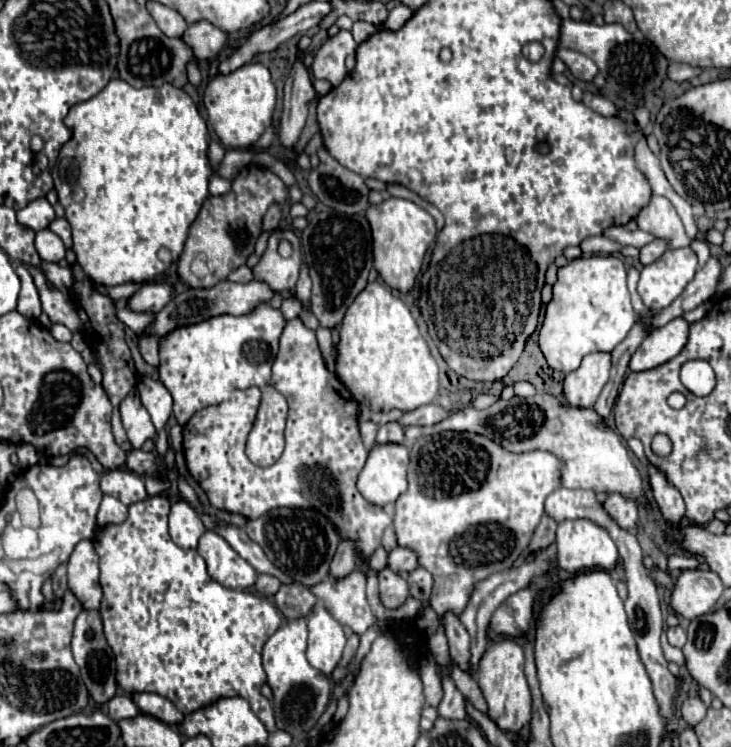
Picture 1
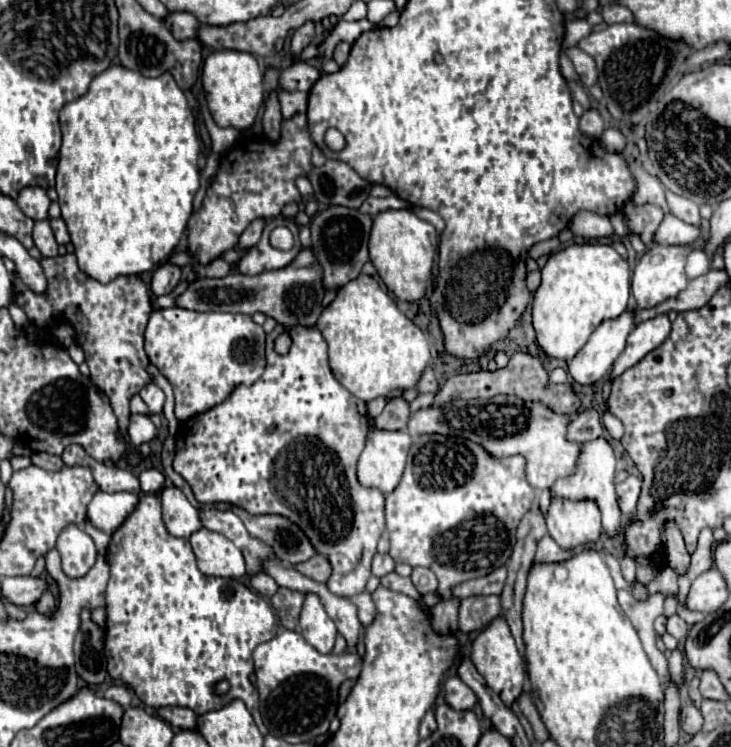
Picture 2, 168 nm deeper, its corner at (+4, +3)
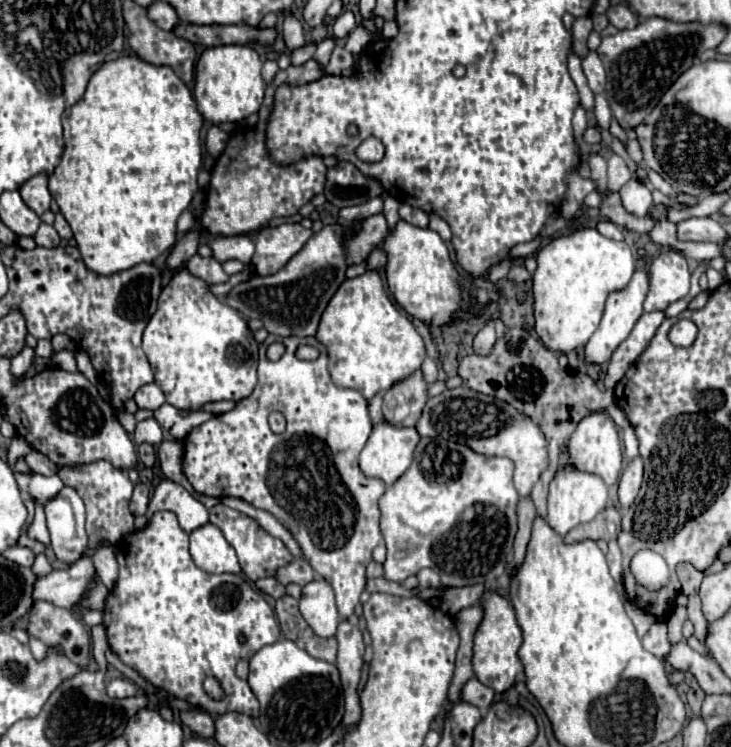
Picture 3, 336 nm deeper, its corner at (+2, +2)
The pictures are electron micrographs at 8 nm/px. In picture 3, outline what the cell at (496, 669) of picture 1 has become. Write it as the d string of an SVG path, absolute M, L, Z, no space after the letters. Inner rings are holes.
M489 589L483 593L483 609L485 609L485 617L475 633L473 671L483 685L489 685L495 693L505 693L515 685L517 675L523 671L523 665L517 657L517 651L521 647L521 629L517 625L511 603Z

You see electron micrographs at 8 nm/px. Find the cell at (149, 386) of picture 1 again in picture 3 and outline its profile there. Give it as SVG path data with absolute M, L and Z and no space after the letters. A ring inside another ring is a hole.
M149 383L143 385L137 393L135 393L135 403L139 405L139 409L159 409L165 403L165 393L161 391L159 385Z

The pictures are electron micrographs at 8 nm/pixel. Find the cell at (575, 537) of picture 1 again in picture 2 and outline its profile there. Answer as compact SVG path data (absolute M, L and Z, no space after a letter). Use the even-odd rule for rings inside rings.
M559 496L551 498L547 508L547 530L551 538L563 548L577 548L587 542L595 542L601 534L601 512L595 500L561 500Z

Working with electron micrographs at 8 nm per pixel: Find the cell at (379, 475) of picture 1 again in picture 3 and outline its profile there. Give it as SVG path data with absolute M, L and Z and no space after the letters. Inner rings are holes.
M379 423L359 455L359 467L365 477L381 479L385 485L393 485L401 473L411 465L413 451L419 443L419 433L415 427L391 427Z

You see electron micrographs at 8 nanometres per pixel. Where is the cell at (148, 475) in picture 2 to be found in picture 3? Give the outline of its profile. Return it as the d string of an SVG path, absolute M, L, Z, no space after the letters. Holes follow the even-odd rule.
M137 483L133 497L131 497L131 513L133 515L145 515L147 513L147 505L149 505L149 489L145 483Z

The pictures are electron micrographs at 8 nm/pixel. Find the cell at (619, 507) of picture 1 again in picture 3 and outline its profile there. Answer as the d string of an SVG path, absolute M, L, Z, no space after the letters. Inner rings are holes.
M635 457L627 469L623 471L621 479L619 479L619 505L621 509L629 509L639 493L643 481L643 461L641 457Z

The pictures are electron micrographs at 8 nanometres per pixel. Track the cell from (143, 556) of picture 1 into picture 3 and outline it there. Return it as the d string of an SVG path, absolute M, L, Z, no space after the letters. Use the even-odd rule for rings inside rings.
M169 511L153 513L143 529L125 535L115 545L115 555L119 563L119 577L107 597L103 611L103 623L113 653L117 653L125 665L147 677L155 687L165 689L171 697L183 699L189 705L205 709L211 717L229 711L259 717L259 701L253 695L249 683L235 675L235 665L239 659L247 659L261 647L281 639L275 611L269 607L263 595L255 591L241 575L209 575L207 571L199 569L189 555L189 535L179 527L177 517ZM209 675L223 683L223 701L213 701L203 691L203 681Z

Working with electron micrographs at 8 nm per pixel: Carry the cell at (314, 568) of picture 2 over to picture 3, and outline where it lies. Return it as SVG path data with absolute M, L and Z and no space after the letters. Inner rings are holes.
M297 557L297 559L293 559L289 565L281 567L275 577L277 577L277 581L283 583L283 585L287 585L287 583L297 583L297 585L303 587L303 585L311 583L313 579L317 579L317 573L315 573L315 569L309 565L309 561L305 561L303 557Z

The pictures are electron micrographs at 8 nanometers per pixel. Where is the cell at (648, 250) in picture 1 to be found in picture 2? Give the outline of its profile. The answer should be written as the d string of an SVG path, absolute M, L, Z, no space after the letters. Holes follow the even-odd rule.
M665 214L657 228L655 240L665 246L667 244L693 244L699 236L701 236L701 226L687 224L673 214Z

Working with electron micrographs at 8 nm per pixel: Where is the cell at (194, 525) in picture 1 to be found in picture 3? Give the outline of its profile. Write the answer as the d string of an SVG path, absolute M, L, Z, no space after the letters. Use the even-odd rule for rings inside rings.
M165 479L157 485L153 497L150 499L147 513L135 517L135 530L143 529L157 511L171 511L177 515L179 525L185 533L191 533L193 529L203 527L209 521L209 511L205 505L197 499L193 499L181 485Z

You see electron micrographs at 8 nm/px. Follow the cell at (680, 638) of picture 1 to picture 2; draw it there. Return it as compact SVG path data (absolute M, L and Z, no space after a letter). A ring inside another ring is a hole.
M675 614L675 616L671 616L671 618L667 620L667 632L669 632L671 636L675 636L677 640L681 640L681 638L687 636L689 626L687 626L687 622L685 622L683 618L679 618L679 616Z

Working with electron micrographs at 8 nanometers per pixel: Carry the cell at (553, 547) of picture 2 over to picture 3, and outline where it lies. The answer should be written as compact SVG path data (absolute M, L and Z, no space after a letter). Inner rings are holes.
M605 509L601 511L593 521L575 527L569 535L565 535L565 543L577 543L577 541L585 541L585 539L593 539L593 541L611 541L617 539L621 531L621 513L617 509Z

